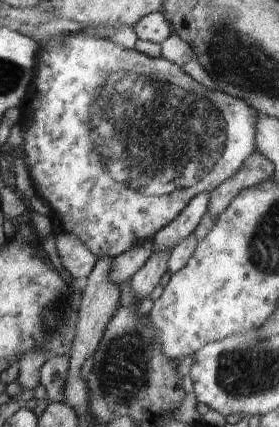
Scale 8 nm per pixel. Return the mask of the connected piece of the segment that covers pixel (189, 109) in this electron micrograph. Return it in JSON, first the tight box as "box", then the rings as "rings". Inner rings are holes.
{"box":[17,31,258,260],"rings":[[[84,31],[59,34],[58,38],[47,40],[43,45],[39,44],[39,47],[33,80],[28,86],[28,91],[21,104],[17,107],[20,110],[18,124],[21,125],[25,134],[25,140],[21,146],[24,152],[24,160],[28,166],[36,195],[47,203],[49,209],[53,212],[53,219],[61,222],[62,232],[74,236],[80,243],[83,243],[83,246],[90,253],[93,253],[93,256],[98,260],[101,258],[117,258],[125,251],[131,250],[134,246],[143,244],[146,240],[153,238],[153,235],[163,230],[186,209],[189,201],[192,201],[201,193],[211,192],[228,178],[233,177],[241,169],[245,159],[256,150],[254,136],[258,113],[249,105],[245,105],[241,99],[237,99],[237,97],[231,97],[231,95],[219,93],[217,90],[202,87],[197,81],[186,75],[181,70],[181,66],[165,60],[162,56],[150,57],[143,55],[143,53],[138,53],[135,49],[127,50],[108,38],[90,36]],[[89,115],[91,115],[91,133],[89,135],[93,139],[93,147],[95,147],[97,155],[93,153],[93,149],[89,145],[89,137],[87,137],[87,131],[89,131],[87,117]]]}

